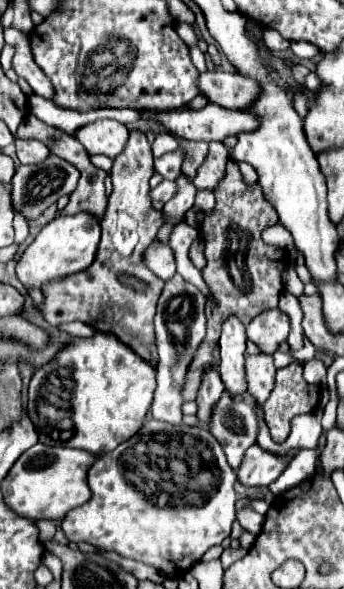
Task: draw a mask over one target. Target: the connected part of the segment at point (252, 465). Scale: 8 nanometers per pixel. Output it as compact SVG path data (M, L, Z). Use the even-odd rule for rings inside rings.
M258 443L250 445L246 449L246 457L242 459L242 465L238 469L238 479L244 485L270 485L276 481L288 463L300 453L300 447L288 449L284 455L264 451Z

